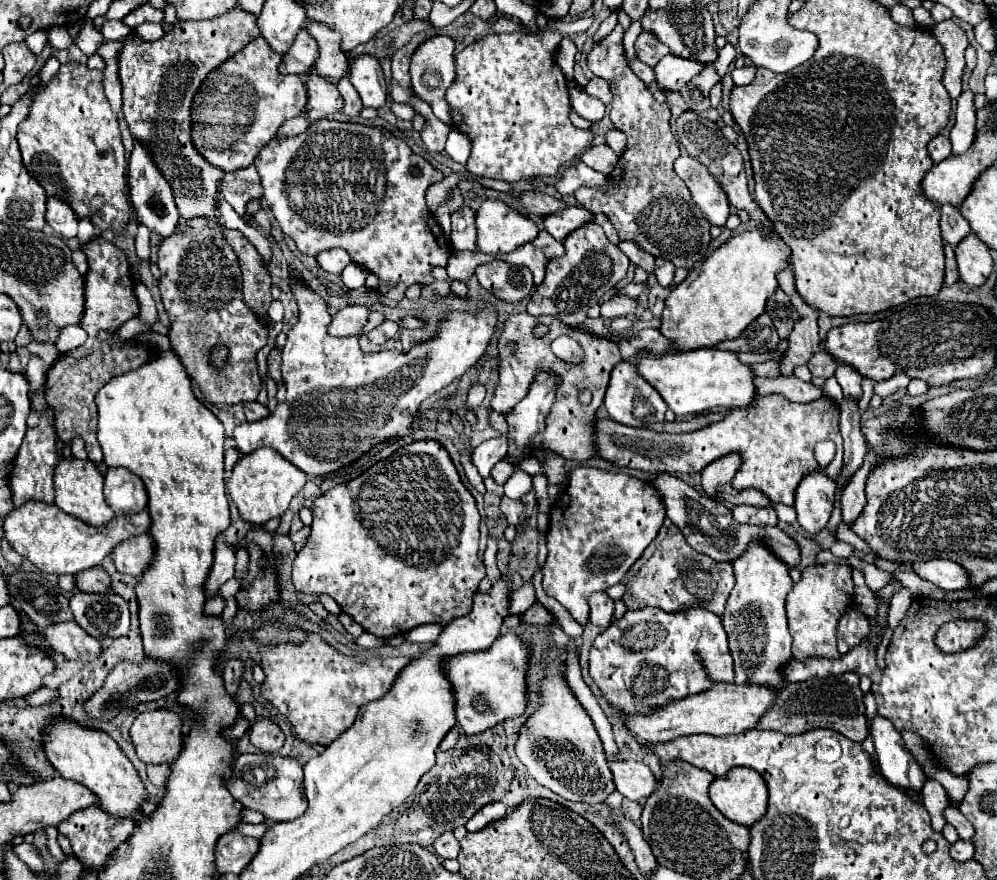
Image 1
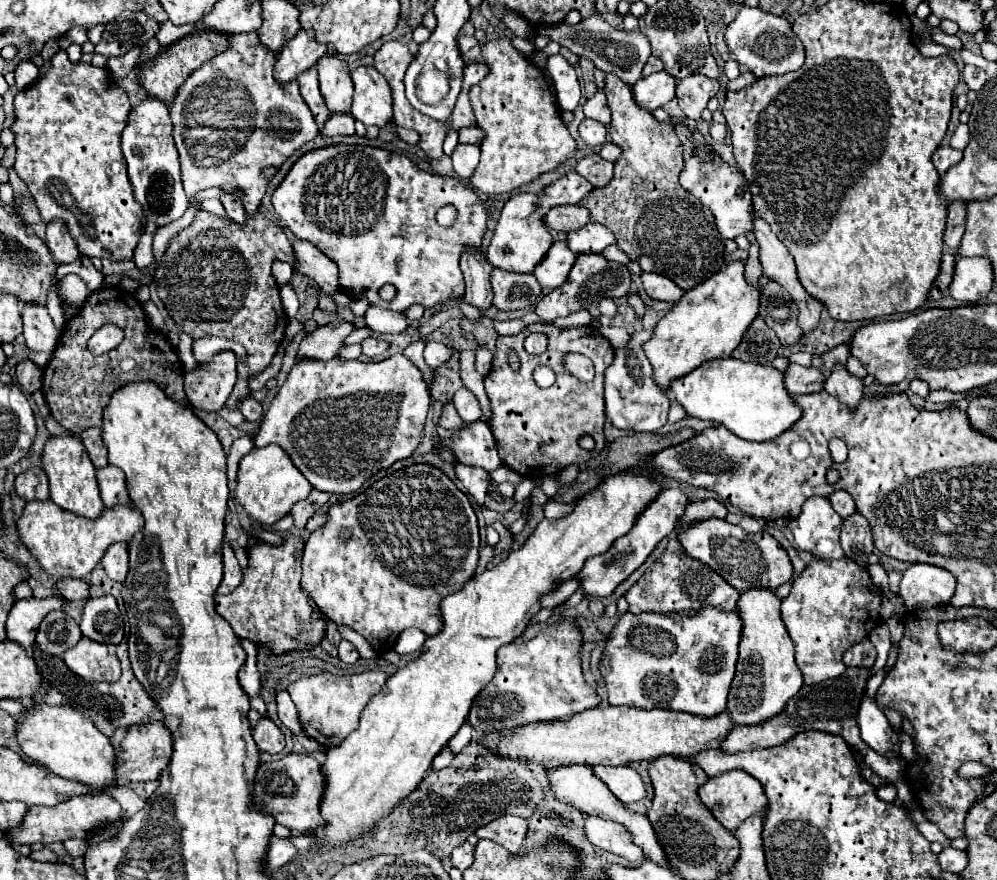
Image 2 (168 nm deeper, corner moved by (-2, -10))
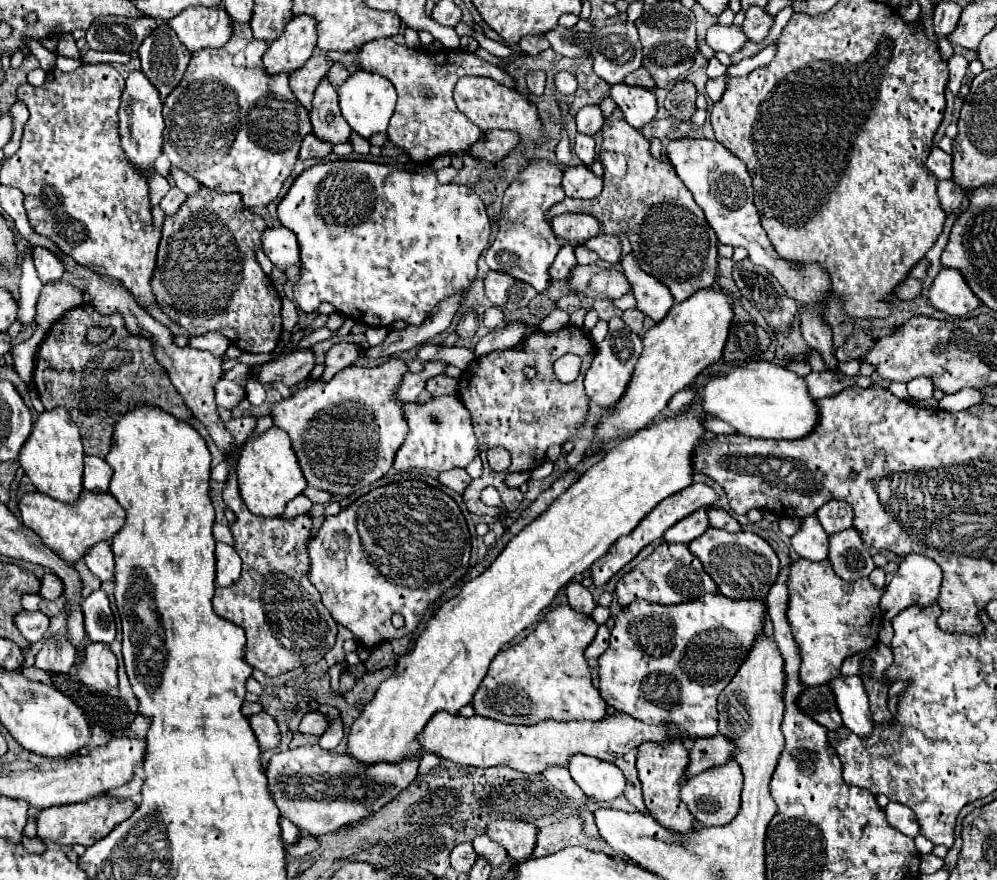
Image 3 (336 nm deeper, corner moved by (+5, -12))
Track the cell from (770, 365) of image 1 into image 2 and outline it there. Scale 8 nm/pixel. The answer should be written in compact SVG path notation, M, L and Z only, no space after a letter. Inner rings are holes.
M790 365L786 371L786 389L792 395L806 395L806 393L820 393L824 389L824 373L816 367L802 367Z

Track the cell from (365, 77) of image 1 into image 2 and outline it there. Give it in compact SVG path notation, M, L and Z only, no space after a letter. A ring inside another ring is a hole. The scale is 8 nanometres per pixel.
M358 67L352 71L352 81L352 117L364 125L376 125L384 129L392 121L392 89L388 89L386 77L374 67Z

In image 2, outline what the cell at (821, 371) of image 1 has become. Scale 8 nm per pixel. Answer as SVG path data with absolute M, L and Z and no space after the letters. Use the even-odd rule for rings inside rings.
M848 343L838 345L838 347L834 347L832 351L824 353L822 357L824 357L824 365L826 365L828 369L832 369L836 363L846 363L846 359L850 357L850 345L848 345Z

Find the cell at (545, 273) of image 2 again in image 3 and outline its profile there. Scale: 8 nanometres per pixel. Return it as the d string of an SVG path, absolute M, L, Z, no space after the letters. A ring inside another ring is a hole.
M563 245L563 247L559 249L553 265L549 267L549 277L551 277L553 281L557 281L557 279L563 281L563 279L567 279L567 275L569 275L569 271L571 271L573 265L577 265L575 251L573 251L571 245Z

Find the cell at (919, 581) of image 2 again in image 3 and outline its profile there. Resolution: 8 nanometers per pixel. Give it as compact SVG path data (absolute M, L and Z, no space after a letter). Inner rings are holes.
M909 553L901 559L891 583L883 589L881 611L885 619L893 619L899 611L911 605L929 607L937 601L941 589L941 569L929 557Z

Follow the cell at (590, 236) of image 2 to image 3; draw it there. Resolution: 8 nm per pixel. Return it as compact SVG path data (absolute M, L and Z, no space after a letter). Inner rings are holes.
M597 235L593 239L587 239L583 243L587 249L595 251L599 255L599 259L603 261L609 261L609 263L617 263L619 261L619 255L621 255L621 249L619 249L619 239L613 237L613 235Z

